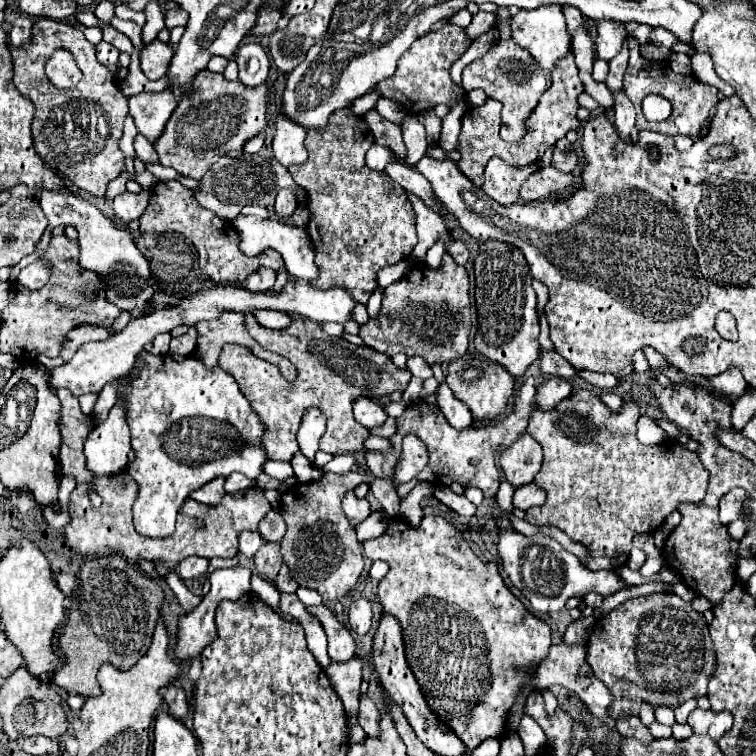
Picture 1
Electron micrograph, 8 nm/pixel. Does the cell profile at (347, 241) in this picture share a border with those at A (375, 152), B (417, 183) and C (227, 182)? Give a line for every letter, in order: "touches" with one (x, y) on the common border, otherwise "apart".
A: touches (368, 164)
B: touches (396, 181)
C: touches (298, 185)

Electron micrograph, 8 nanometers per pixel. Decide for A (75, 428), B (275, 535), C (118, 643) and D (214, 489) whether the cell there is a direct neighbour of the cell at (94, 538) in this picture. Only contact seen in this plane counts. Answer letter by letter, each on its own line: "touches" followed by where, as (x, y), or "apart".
A: touches (95, 490)
B: touches (262, 518)
C: touches (111, 555)
D: touches (205, 503)

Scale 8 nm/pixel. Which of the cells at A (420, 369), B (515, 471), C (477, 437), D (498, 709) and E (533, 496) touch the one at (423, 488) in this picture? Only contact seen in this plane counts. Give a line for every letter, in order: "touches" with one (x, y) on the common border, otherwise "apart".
A: apart
B: apart
C: touches (417, 483)
D: touches (410, 523)
E: apart

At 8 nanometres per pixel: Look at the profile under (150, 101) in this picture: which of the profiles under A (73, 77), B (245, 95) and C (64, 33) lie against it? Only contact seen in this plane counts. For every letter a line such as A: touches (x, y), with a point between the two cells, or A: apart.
A: apart
B: touches (168, 119)
C: touches (127, 105)

